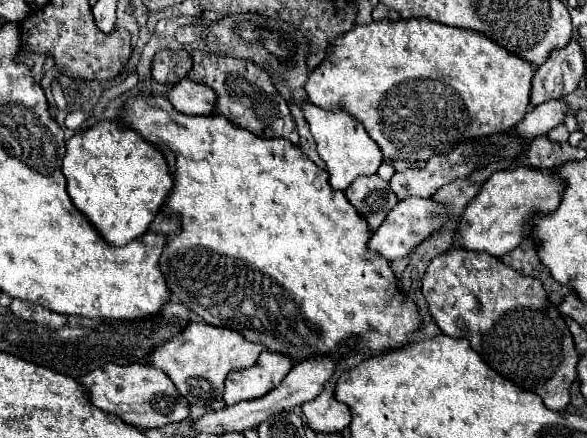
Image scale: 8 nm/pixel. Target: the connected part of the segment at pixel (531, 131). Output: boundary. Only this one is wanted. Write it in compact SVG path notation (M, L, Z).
M565 100L543 102L543 104L535 106L531 112L527 112L523 122L517 124L517 134L523 138L545 136L551 128L555 128L557 124L563 122L565 114L567 114L567 102Z

